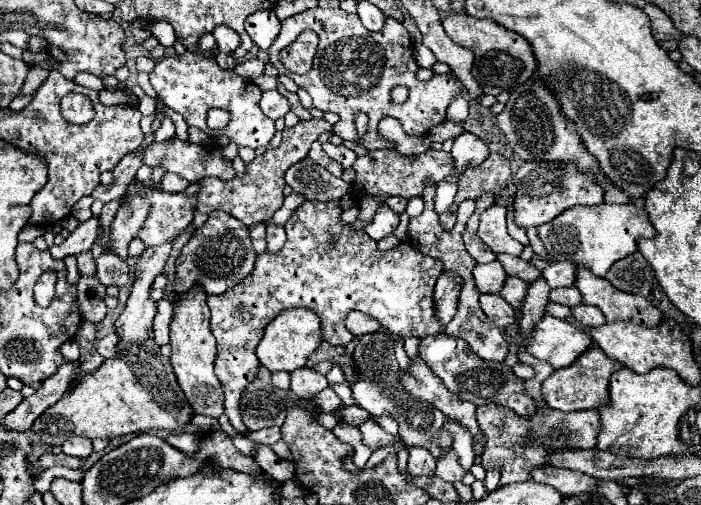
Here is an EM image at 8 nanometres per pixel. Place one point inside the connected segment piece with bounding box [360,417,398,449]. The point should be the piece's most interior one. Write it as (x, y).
(373, 435)

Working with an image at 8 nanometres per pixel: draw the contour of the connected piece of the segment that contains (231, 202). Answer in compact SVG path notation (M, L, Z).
M310 119L310 121L300 121L294 127L286 127L282 131L282 143L276 149L266 151L264 155L254 157L254 161L250 161L247 165L246 177L234 177L230 181L222 181L216 177L208 177L204 181L200 181L200 191L198 191L198 201L196 201L196 209L202 213L210 213L214 209L222 209L226 213L230 213L232 217L236 217L238 221L242 221L246 227L254 225L254 223L264 223L268 221L276 209L282 207L284 195L284 171L294 165L296 161L304 159L308 155L308 149L312 145L312 141L316 141L322 133L330 131L332 125L324 119Z

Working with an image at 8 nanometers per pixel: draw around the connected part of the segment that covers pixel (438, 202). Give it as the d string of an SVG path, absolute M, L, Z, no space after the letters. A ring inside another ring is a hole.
M456 177L444 179L436 185L436 193L434 193L434 209L438 213L444 213L448 209L448 205L452 205L456 195Z

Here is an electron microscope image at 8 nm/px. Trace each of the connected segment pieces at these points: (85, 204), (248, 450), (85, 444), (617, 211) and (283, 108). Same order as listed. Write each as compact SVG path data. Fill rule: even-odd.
M82 197L76 205L74 205L74 209L72 209L72 215L78 219L78 221L86 221L86 219L90 219L92 217L92 213L90 213L90 205L92 205L92 197Z
M231 437L234 446L244 455L253 456L257 444L251 441L248 437Z
M72 437L62 445L62 451L66 455L74 455L74 457L86 459L92 453L92 441L88 441L88 437Z
M600 203L596 207L572 207L552 219L548 225L538 227L538 235L546 247L548 261L572 261L572 265L586 265L594 275L604 277L610 265L636 251L636 239L654 237L656 229L650 225L648 213L636 203L608 205Z
M264 91L262 99L260 99L260 109L270 119L280 119L290 111L288 99L282 97L278 91Z

